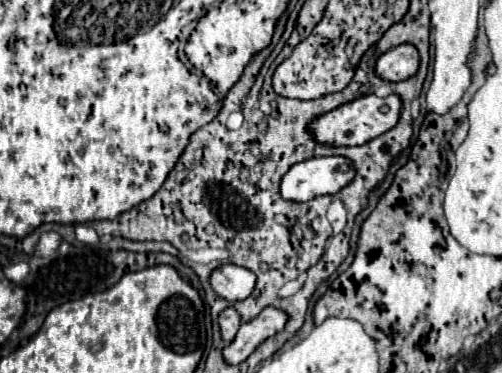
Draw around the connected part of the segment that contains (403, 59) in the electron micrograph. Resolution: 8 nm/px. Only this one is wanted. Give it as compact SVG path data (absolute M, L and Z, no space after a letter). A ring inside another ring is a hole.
M403 43L377 59L375 71L385 81L405 81L413 77L419 69L419 51L417 47Z

